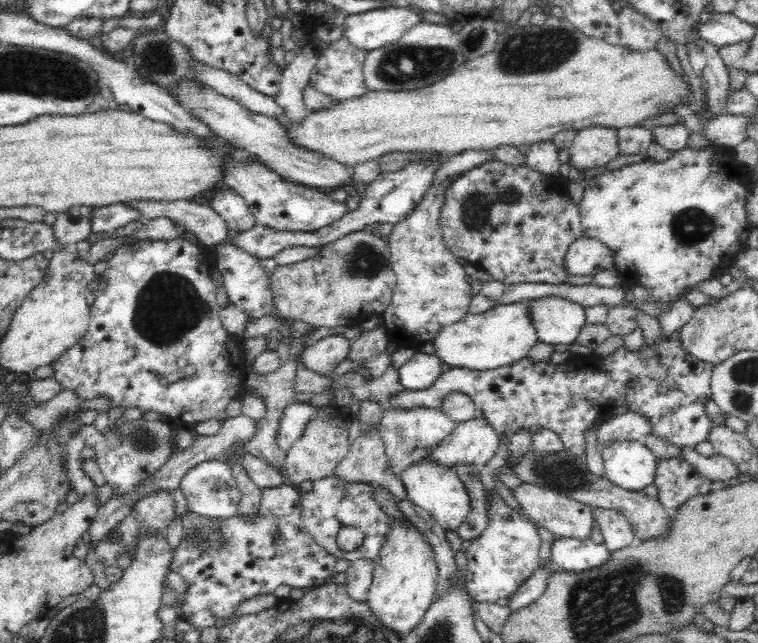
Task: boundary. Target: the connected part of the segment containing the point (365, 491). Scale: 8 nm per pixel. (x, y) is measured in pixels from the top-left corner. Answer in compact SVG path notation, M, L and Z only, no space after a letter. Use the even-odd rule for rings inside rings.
M335 474L317 480L313 483L312 490L301 495L301 519L304 527L316 544L337 559L344 558L351 563L358 559L373 561L391 530L391 520L380 508L374 496L375 490L372 483L344 482ZM343 526L356 527L362 531L362 544L356 550L346 552L337 545L337 534Z

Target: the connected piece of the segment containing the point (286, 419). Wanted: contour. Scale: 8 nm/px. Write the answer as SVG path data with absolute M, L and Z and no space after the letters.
M290 403L280 416L278 428L276 430L276 443L284 452L300 438L300 432L304 430L306 422L318 416L318 409L314 405L306 403Z

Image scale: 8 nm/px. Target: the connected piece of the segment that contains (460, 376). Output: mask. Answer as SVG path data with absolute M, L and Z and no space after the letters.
M675 331L668 339L660 339L655 347L643 345L638 352L630 352L620 347L607 357L573 357L559 365L551 362L535 361L523 358L508 366L491 371L473 371L468 368L450 368L441 373L431 388L422 391L402 392L388 404L389 408L412 408L420 406L439 408L448 394L460 392L470 397L476 408L482 410L482 416L495 428L498 436L511 435L512 432L525 428L532 433L538 428L553 430L563 439L563 445L570 454L581 455L585 451L584 432L590 426L596 426L609 416L632 411L649 418L653 426L652 434L669 440L676 446L694 447L698 442L706 441L710 434L711 419L704 411L704 402L711 396L710 376L712 364L702 362L690 356L680 347L680 331Z

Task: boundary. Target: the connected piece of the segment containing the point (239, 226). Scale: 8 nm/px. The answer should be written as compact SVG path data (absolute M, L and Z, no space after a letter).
M222 188L209 205L224 219L227 230L241 233L257 223L248 203L234 190Z

